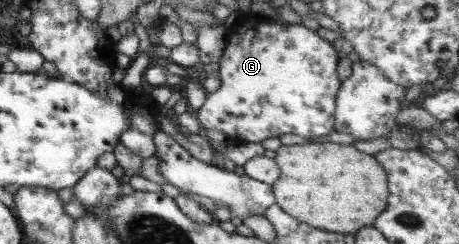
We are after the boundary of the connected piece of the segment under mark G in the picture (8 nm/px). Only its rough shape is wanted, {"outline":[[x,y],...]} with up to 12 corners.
{"outline":[[236,22],[199,125],[228,143],[335,130],[317,30]]}

